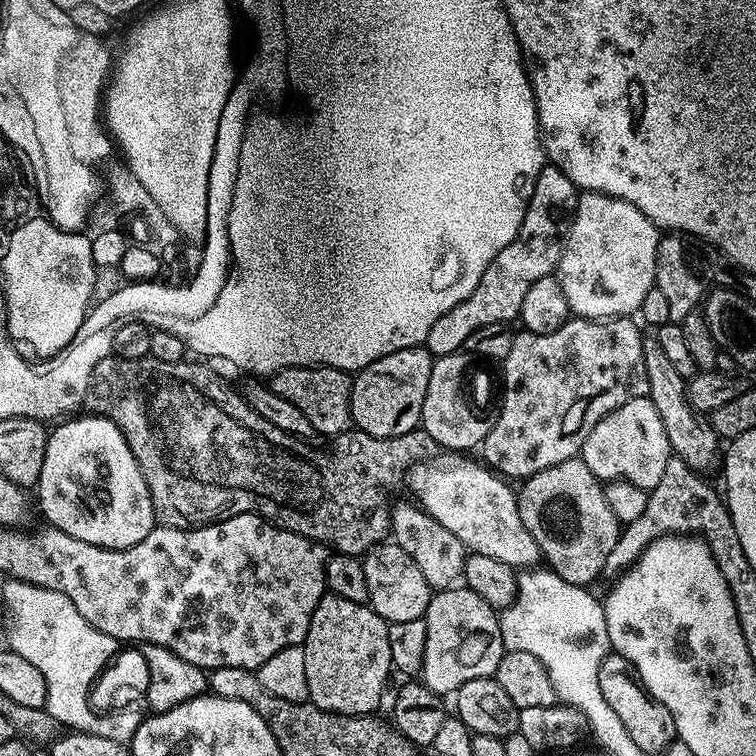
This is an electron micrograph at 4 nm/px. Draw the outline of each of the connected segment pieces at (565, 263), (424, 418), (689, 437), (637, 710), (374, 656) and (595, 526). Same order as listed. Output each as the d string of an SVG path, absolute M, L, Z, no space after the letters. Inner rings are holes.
M581 191L576 197L576 215L568 229L558 269L562 294L566 294L569 309L577 317L589 320L628 318L639 313L646 290L650 290L656 282L656 255L661 235L661 229L630 202L604 192Z
M463 350L433 359L432 369L430 370L430 386L426 386L426 402L422 402L420 423L422 432L425 432L434 443L441 444L444 447L441 449L456 450L452 448L472 448L475 444L476 447L483 445L484 439L488 437L490 430L494 426L498 411L495 403L488 404L485 408L480 404L472 405L472 380L479 378L479 366L481 367L474 359L472 353Z
M648 334L643 339L646 374L650 382L647 397L654 402L654 406L662 418L662 426L666 426L666 434L673 453L683 457L696 472L708 474L708 471L715 464L717 467L721 441L718 439L711 423L704 421L703 424L700 421L703 419L700 419L697 413L693 412L692 408L689 407L686 401L685 377L680 376L678 370L674 370L670 358L666 358L666 350L662 350L662 346L657 342L655 335ZM716 451L718 451L717 456Z
M609 654L598 670L598 686L602 686L602 698L610 705L610 710L618 714L622 726L626 726L626 734L638 745L638 750L645 754L663 753L664 749L677 739L674 718L662 702L658 702L646 690L642 678L634 665L625 658Z
M325 594L310 618L310 630L302 645L306 654L306 686L309 701L317 708L337 712L343 716L364 718L369 715L367 712L374 711L384 696L388 675L393 675L394 672L388 626L388 621L382 619L367 603L359 604L346 598Z
M573 458L527 477L521 484L524 485L518 488L516 497L518 514L522 518L522 526L526 526L526 530L540 548L543 563L566 582L581 586L591 585L591 580L598 579L600 571L607 566L622 531L620 520L614 518L610 505L606 502L602 481L592 473L590 466L586 466L583 458Z

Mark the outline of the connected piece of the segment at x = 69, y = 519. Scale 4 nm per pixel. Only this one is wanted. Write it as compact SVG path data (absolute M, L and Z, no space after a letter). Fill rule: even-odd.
M91 415L80 416L77 420L65 419L55 425L56 429L53 427L49 431L46 462L42 462L42 474L38 485L40 508L48 519L45 521L51 527L62 530L82 542L90 542L99 548L129 548L142 542L142 538L146 538L146 534L150 534L156 524L150 490L118 426L105 416Z

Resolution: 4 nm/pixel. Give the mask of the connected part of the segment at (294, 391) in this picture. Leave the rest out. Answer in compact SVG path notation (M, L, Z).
M321 366L318 368L281 367L280 371L271 377L270 390L274 395L281 396L286 402L298 406L302 414L310 422L314 432L324 438L335 438L349 431L352 413L352 385L349 373L338 369Z

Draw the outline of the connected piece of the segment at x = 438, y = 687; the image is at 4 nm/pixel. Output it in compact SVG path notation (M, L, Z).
M449 586L433 591L423 617L424 661L419 675L425 688L444 698L455 694L474 678L495 677L498 662L504 657L500 617L478 594L467 586Z

